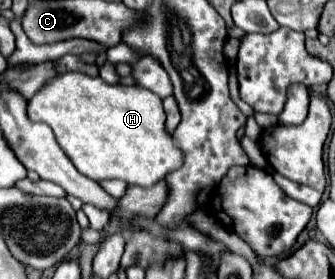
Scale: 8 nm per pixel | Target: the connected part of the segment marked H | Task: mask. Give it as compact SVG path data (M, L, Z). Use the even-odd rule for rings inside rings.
M65 72L63 76L55 76L53 80L49 80L27 102L27 116L33 122L45 122L47 126L51 126L57 144L69 156L75 168L97 182L119 178L127 184L153 186L163 180L165 174L183 164L183 154L173 146L171 134L165 132L165 112L161 98L141 86L107 84L99 76L93 78L79 72Z

